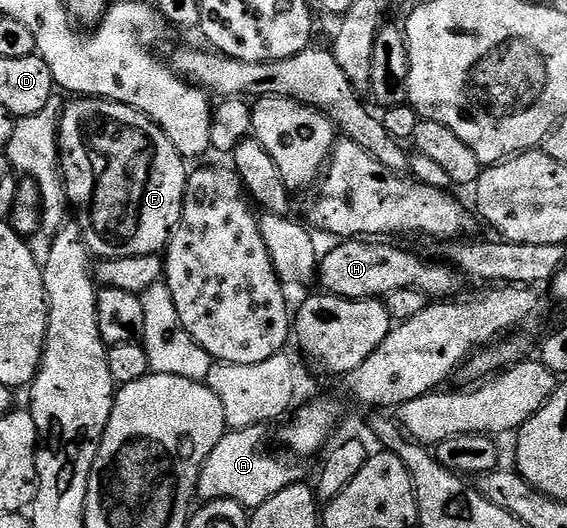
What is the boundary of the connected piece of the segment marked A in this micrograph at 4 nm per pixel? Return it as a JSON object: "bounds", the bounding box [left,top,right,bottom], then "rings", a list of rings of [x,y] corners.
{"bounds":[197,425,302,511],"rings":[[[256,425],[246,429],[226,431],[223,439],[215,443],[215,451],[206,459],[197,484],[197,497],[202,502],[231,498],[235,503],[252,511],[267,503],[271,495],[279,495],[283,487],[302,480],[301,473],[293,465],[284,465],[265,450],[266,426]]]}

